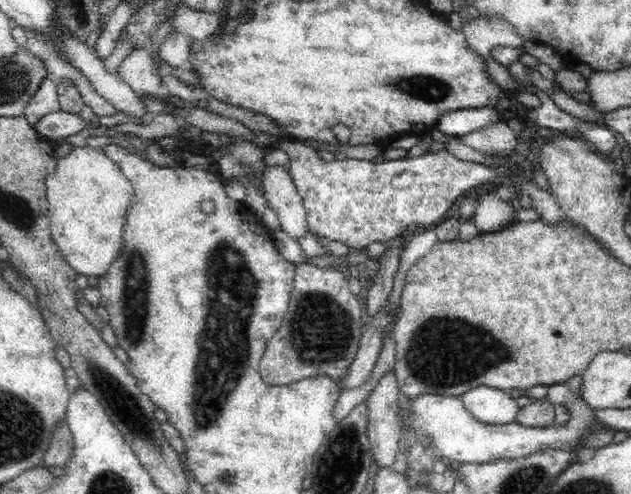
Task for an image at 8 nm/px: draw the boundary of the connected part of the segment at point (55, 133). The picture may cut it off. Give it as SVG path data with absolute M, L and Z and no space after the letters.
M59 111L45 115L34 125L34 128L38 134L58 141L68 136L74 136L82 128L90 128L90 125L85 124L85 121L77 115Z

